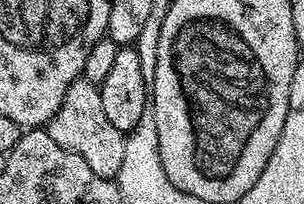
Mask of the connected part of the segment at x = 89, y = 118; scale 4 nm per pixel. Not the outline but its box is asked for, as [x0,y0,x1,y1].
[46,77,125,180]

